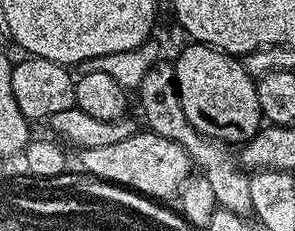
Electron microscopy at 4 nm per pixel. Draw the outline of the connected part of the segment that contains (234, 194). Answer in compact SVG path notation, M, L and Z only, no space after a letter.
M159 60L146 72L138 87L140 94L140 110L144 113L144 122L149 131L158 136L166 136L166 140L174 140L191 156L193 163L202 169L202 176L210 180L210 188L214 188L217 203L223 209L243 214L252 214L250 204L250 177L243 166L240 165L237 155L232 154L225 143L217 138L207 138L190 120L186 120L186 112L182 108L180 93L176 87L176 68L171 61Z

